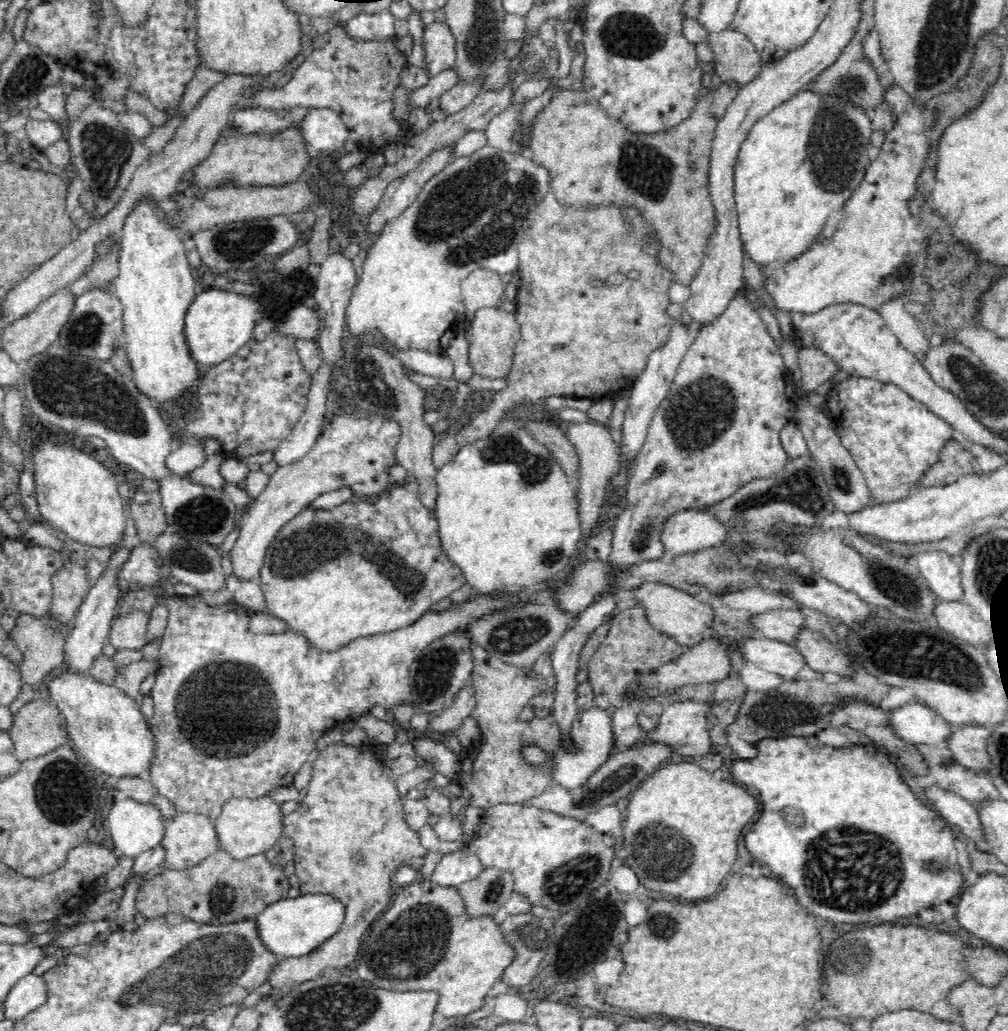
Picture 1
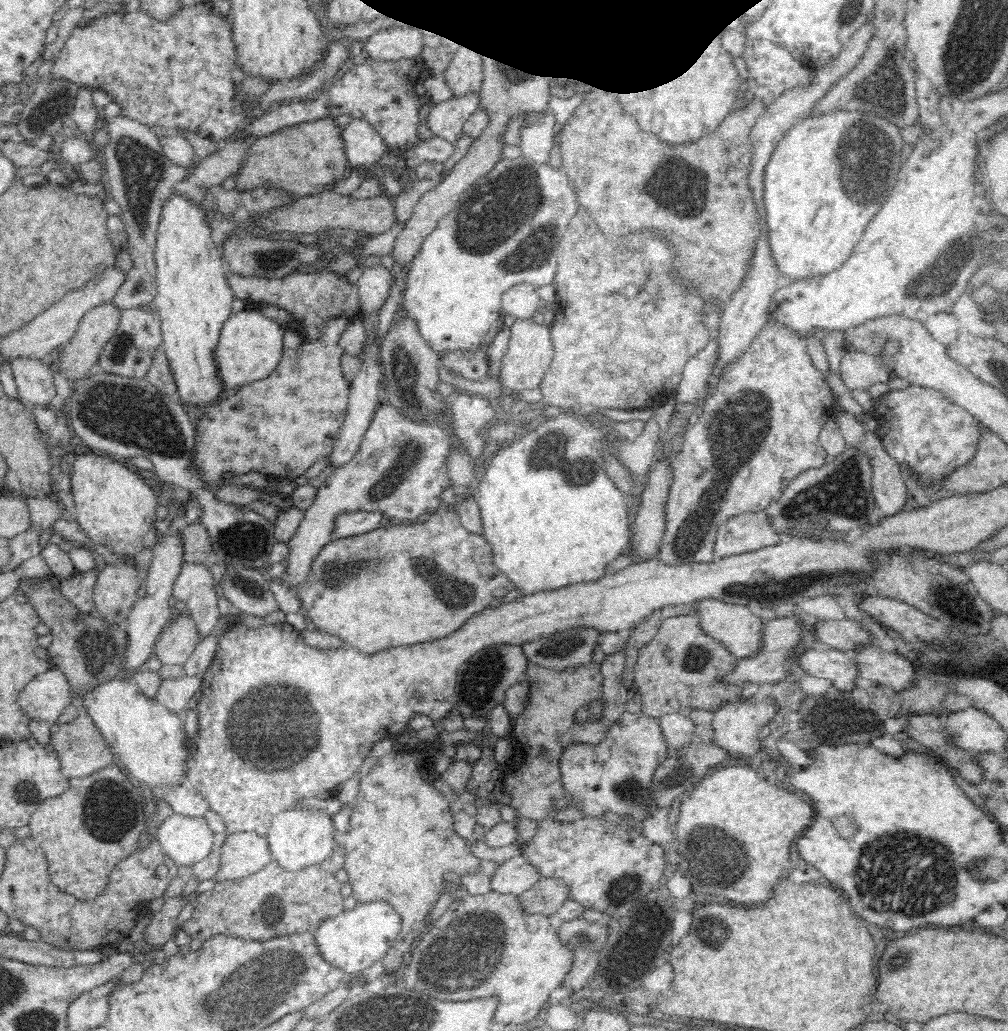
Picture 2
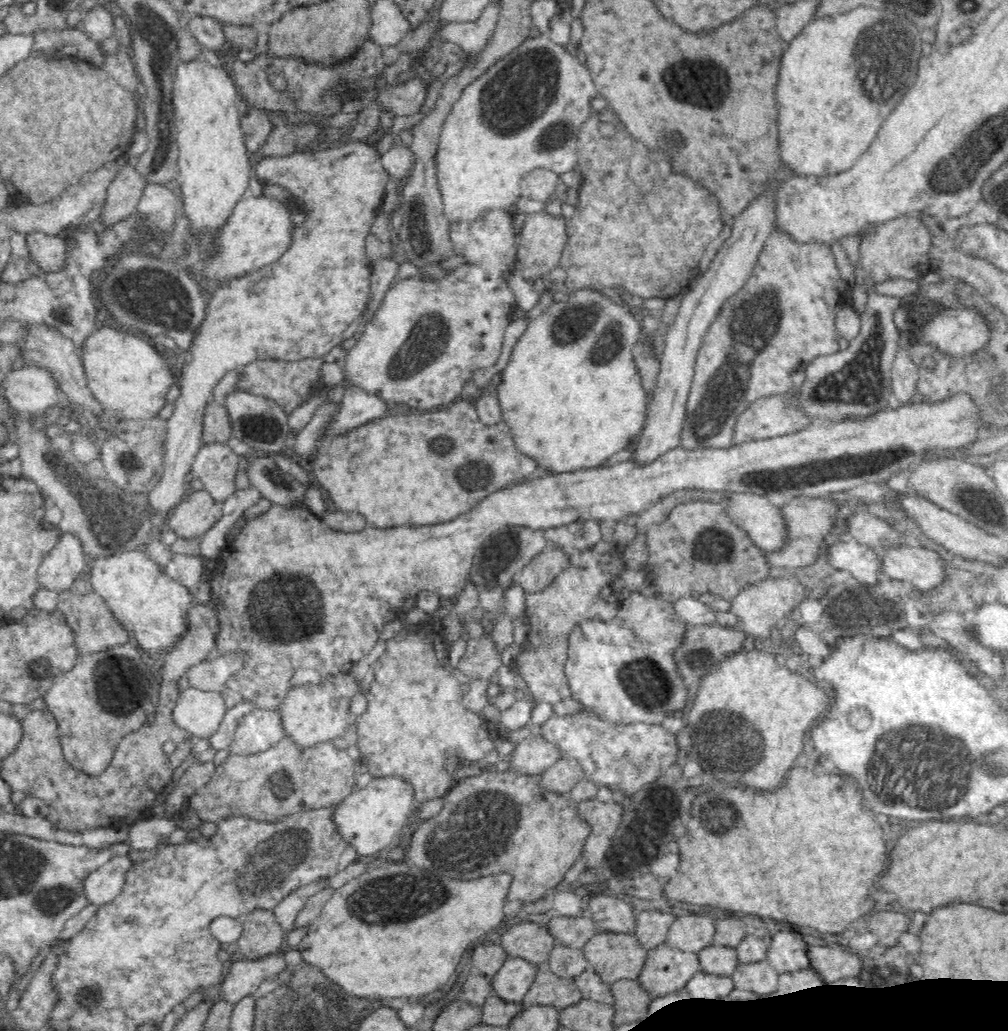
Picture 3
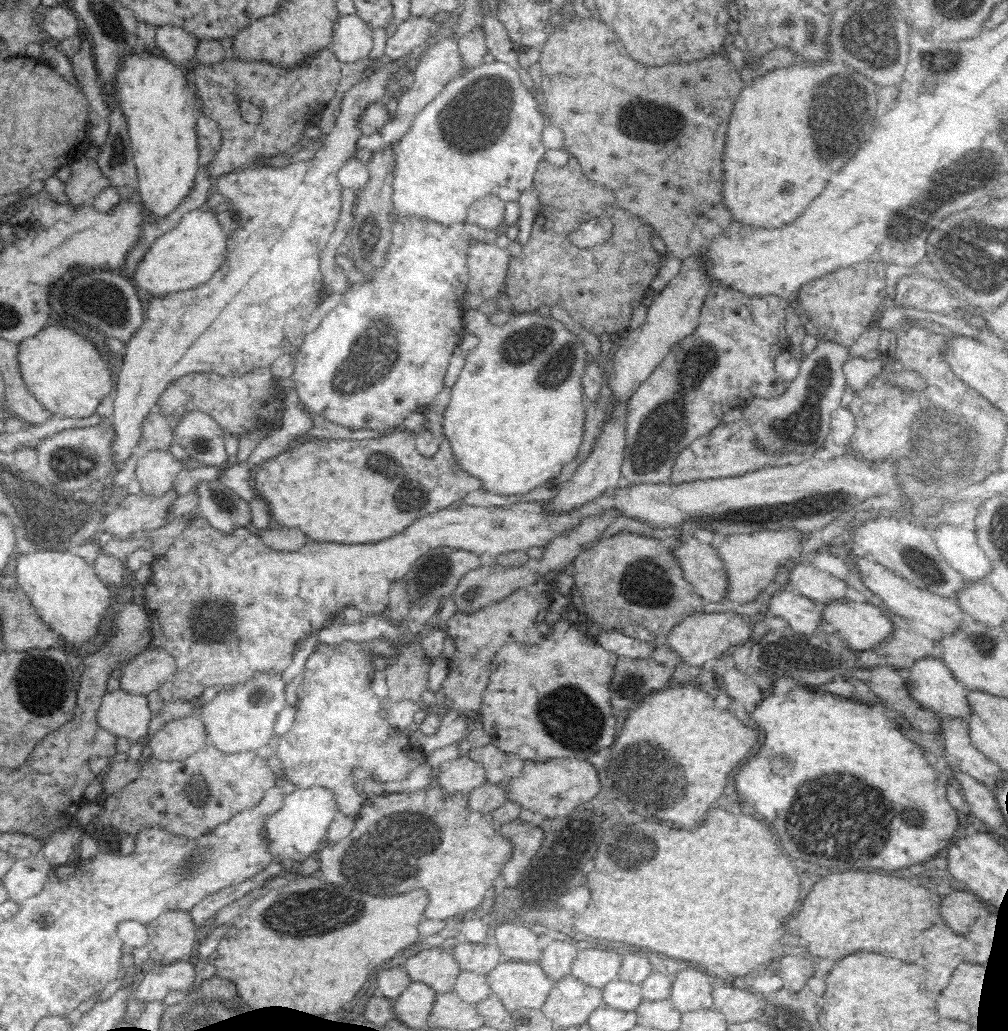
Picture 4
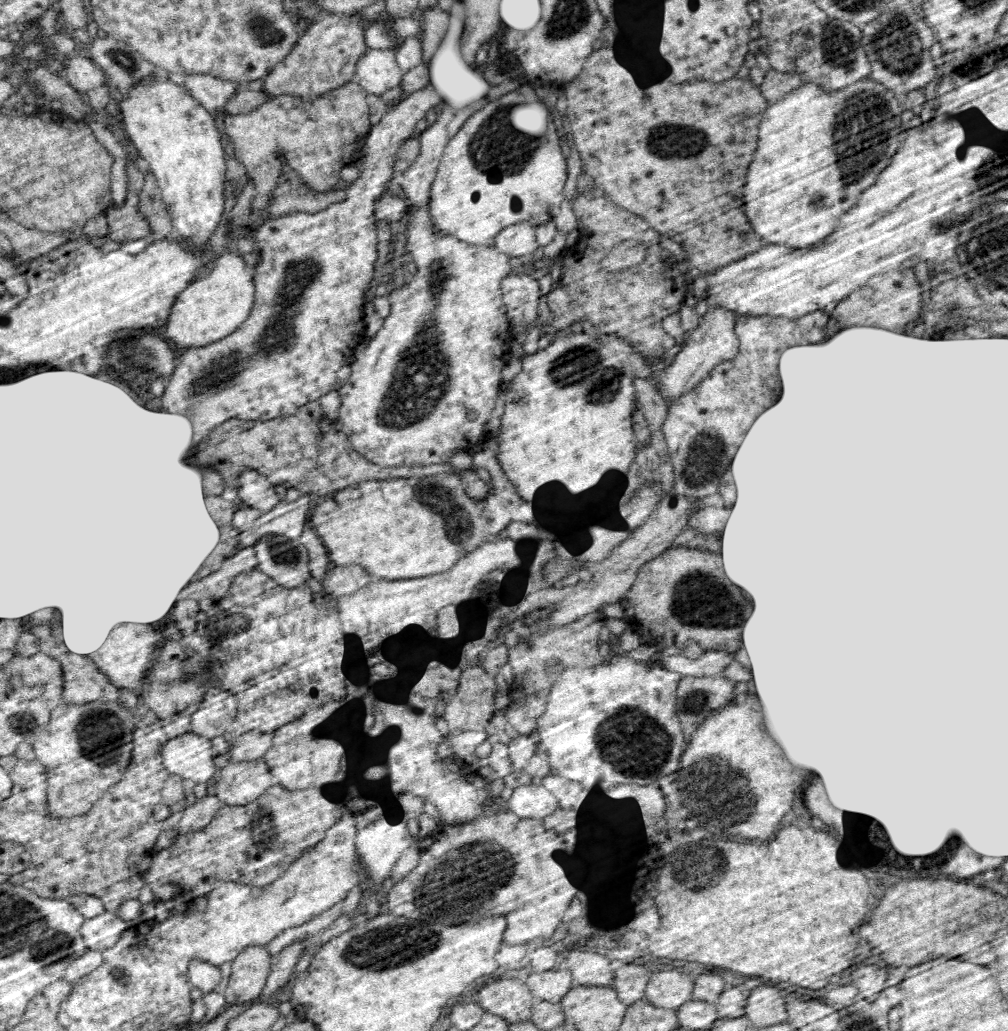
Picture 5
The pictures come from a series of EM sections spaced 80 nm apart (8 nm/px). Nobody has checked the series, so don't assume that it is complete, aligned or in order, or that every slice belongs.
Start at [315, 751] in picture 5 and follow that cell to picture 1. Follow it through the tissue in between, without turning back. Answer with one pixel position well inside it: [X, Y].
[246, 826]

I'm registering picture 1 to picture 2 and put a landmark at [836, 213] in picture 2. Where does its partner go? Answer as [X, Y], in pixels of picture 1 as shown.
[798, 207]

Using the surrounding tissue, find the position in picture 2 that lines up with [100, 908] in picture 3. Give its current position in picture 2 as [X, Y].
[89, 1029]

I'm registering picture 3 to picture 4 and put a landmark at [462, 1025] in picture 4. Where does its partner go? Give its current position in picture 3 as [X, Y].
[555, 997]

